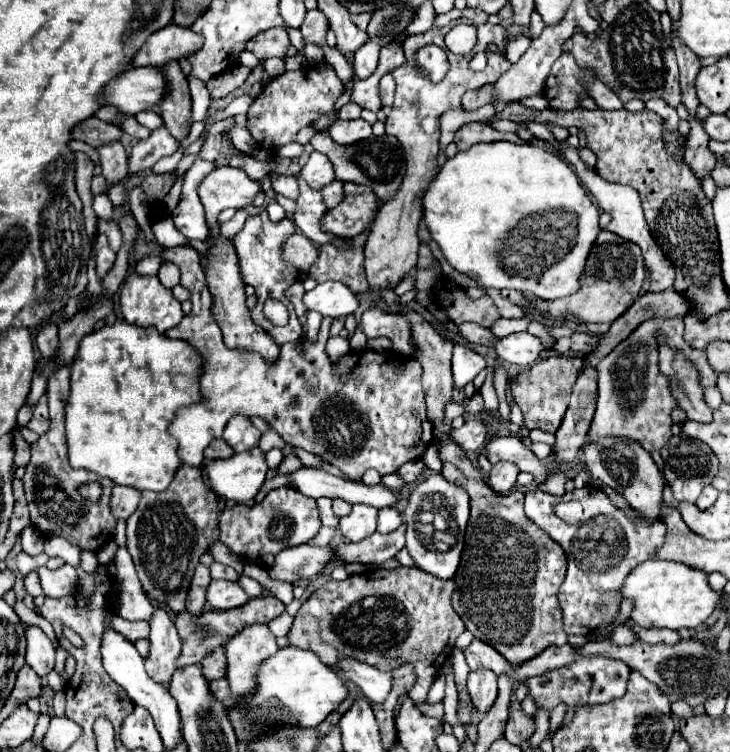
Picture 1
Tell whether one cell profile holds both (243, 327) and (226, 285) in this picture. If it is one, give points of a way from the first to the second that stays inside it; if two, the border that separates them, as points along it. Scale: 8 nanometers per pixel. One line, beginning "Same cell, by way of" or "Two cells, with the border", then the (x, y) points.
Same cell, by way of (232, 312)

